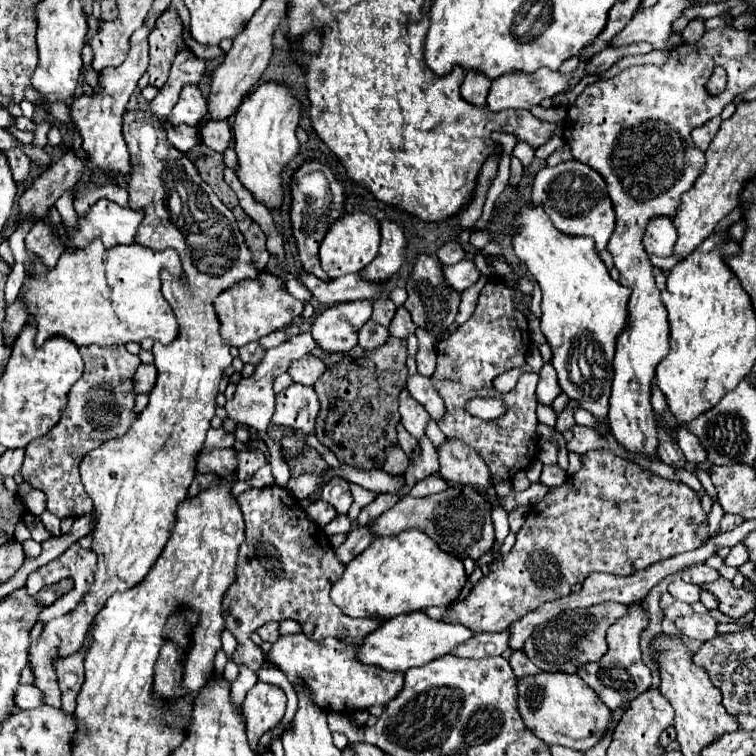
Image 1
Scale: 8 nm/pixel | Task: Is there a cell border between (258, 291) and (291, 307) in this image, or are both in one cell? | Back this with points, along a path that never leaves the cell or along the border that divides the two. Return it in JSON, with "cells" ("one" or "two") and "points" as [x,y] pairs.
{"cells":"one","points":[[273,306]]}

